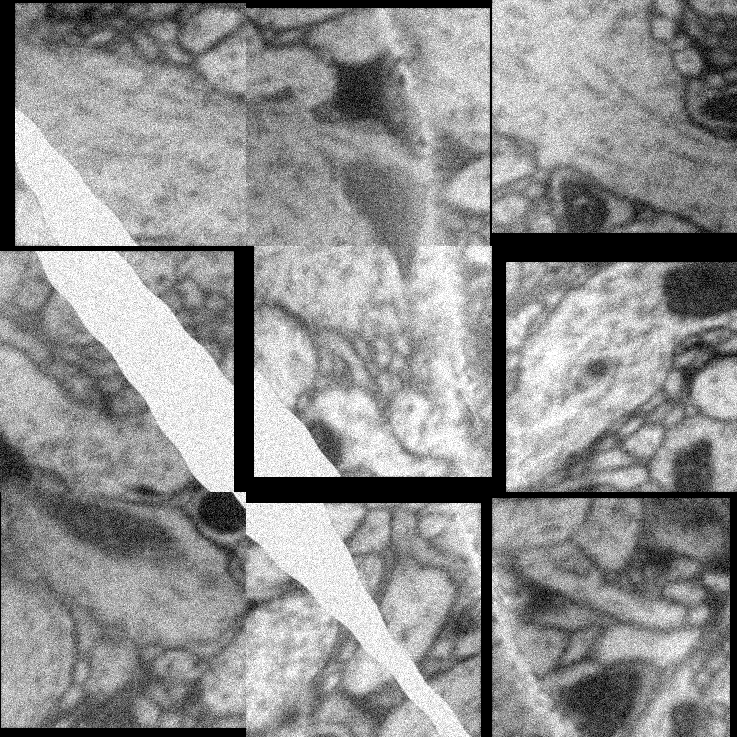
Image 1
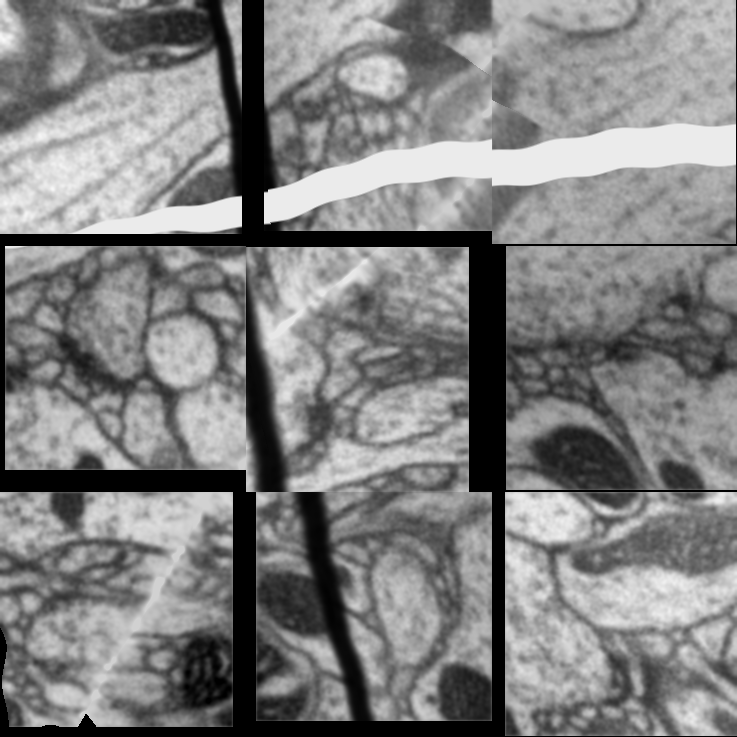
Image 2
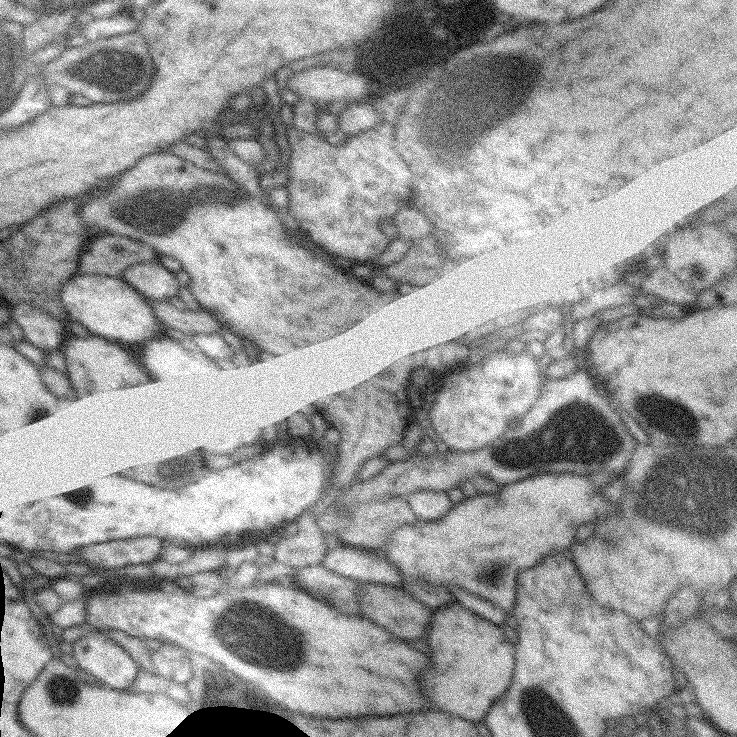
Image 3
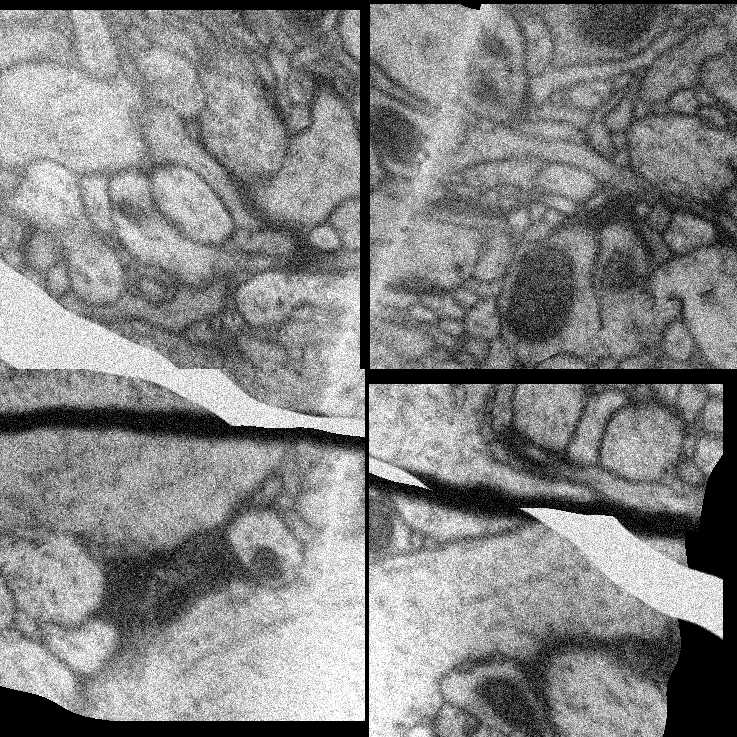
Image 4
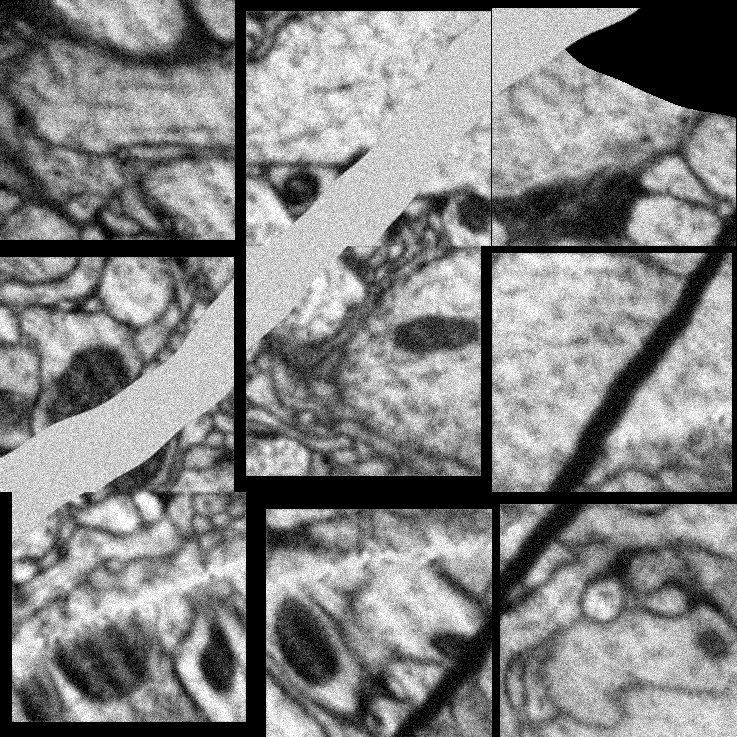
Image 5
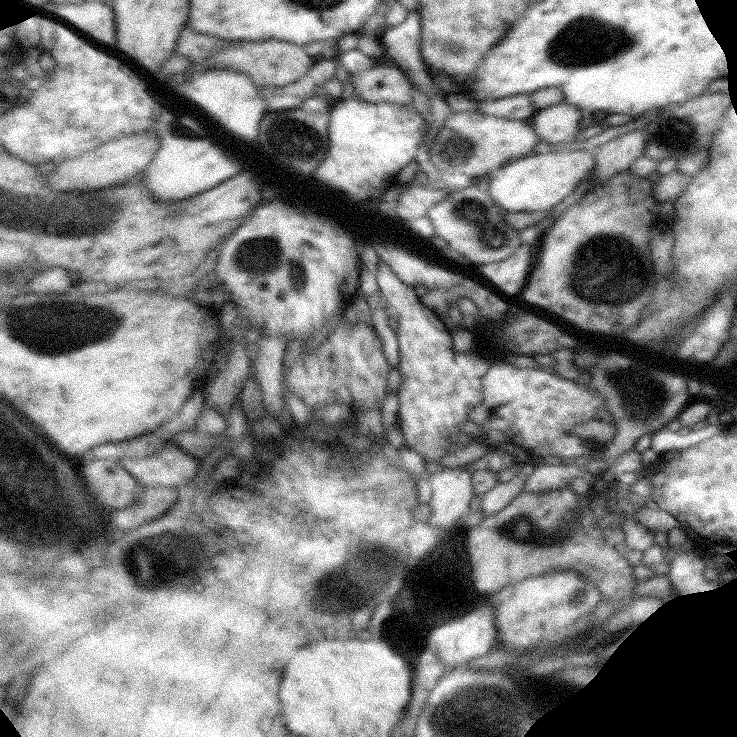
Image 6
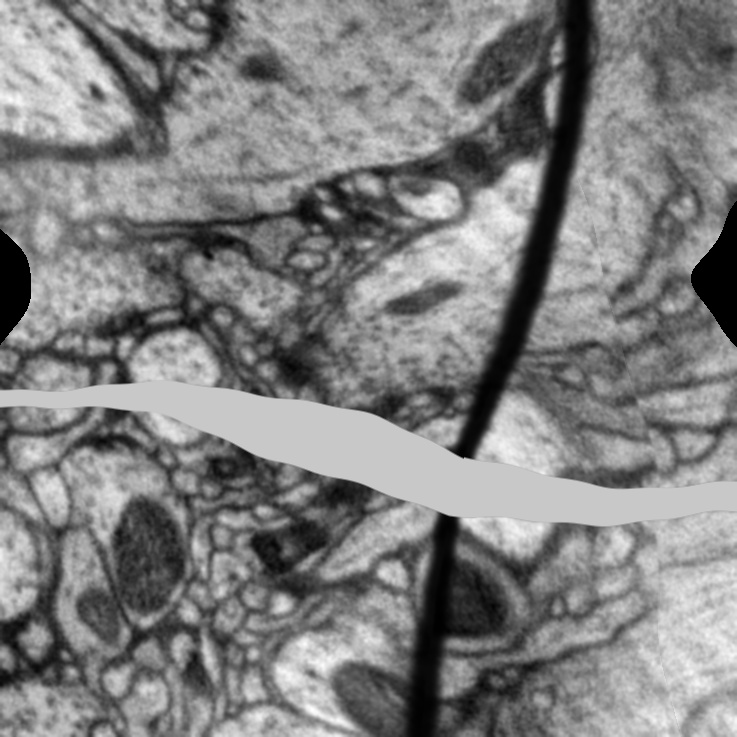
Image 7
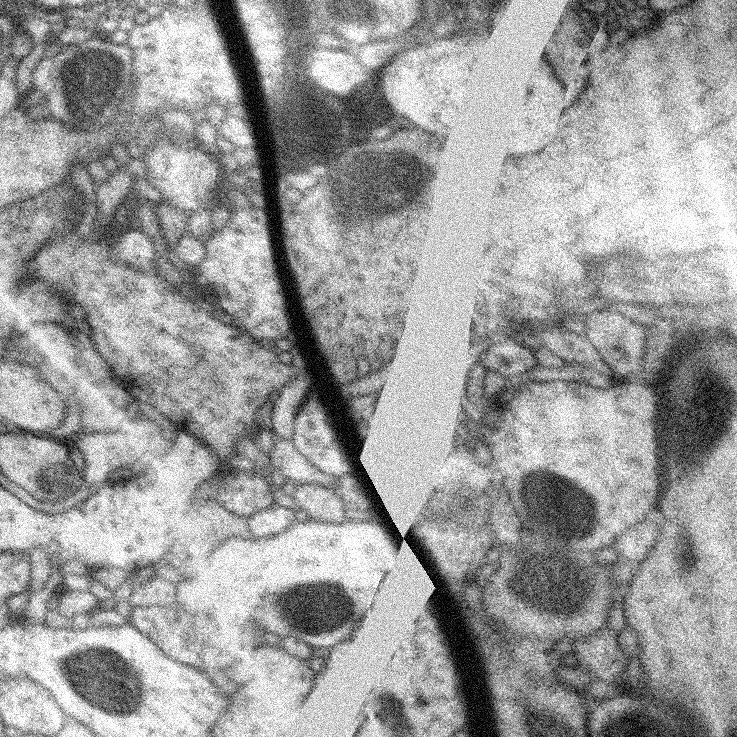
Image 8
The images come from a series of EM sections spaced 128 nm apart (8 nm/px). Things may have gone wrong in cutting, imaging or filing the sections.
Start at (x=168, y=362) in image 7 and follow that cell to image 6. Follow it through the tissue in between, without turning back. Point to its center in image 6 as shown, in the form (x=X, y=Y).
(x=540, y=181)

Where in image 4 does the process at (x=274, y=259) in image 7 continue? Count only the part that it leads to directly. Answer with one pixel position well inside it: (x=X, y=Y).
(x=373, y=528)

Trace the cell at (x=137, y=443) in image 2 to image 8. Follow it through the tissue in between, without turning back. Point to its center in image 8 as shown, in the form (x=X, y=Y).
(x=43, y=467)

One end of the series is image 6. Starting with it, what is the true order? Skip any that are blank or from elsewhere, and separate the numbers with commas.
6, 8, 3, 2, 1, 4, 5, 7

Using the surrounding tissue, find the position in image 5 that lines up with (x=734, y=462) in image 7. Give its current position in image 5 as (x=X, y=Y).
(x=702, y=630)

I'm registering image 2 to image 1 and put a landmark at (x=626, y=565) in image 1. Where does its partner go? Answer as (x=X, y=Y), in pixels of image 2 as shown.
(x=285, y=504)

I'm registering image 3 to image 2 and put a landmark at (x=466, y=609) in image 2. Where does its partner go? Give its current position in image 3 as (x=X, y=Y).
(x=531, y=637)

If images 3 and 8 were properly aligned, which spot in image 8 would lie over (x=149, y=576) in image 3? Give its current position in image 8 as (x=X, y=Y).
(x=13, y=610)

